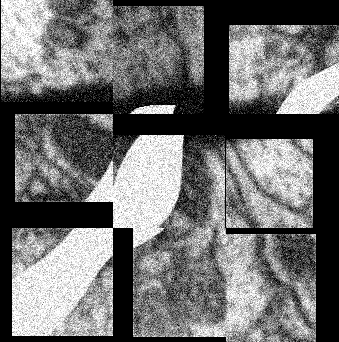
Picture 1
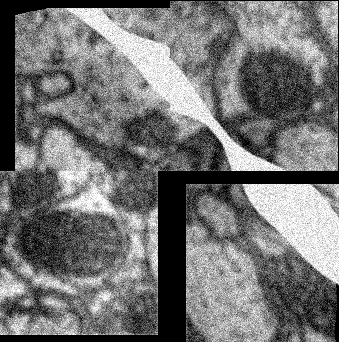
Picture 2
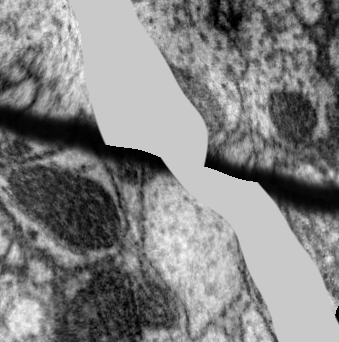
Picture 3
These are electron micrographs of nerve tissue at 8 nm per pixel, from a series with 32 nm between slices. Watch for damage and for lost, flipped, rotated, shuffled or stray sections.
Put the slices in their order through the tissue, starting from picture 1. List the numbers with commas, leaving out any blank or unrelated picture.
1, 2, 3

